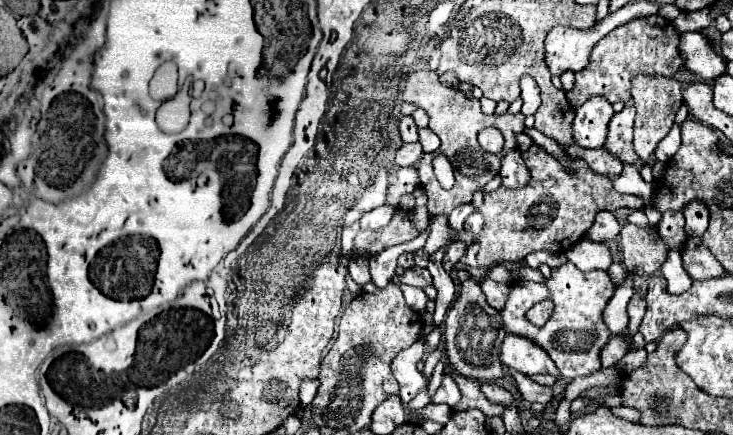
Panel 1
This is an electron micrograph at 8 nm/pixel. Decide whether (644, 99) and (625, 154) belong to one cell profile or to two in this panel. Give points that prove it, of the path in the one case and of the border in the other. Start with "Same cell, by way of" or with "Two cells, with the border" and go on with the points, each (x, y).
Two cells, with the border (631, 102), (634, 105), (634, 109), (636, 109), (632, 143), (635, 152), (639, 155), (639, 162)

